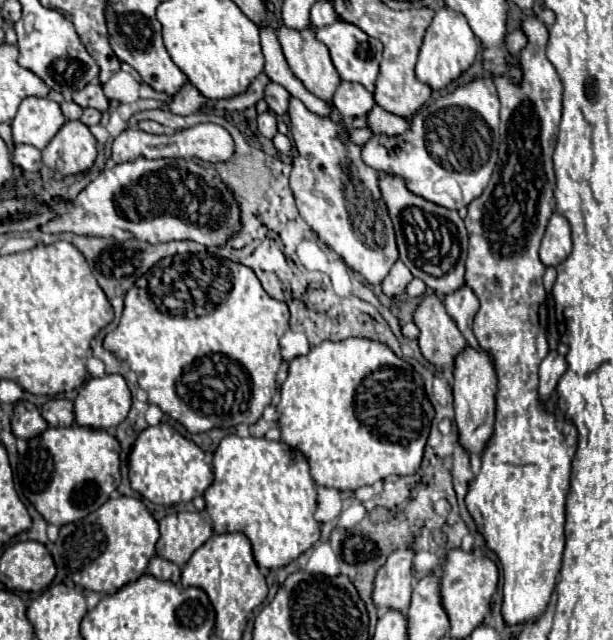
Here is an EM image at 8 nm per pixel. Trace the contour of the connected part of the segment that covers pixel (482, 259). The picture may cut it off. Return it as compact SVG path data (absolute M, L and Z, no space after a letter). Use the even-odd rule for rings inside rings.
M525 16L519 24L519 28L525 32L525 36L529 38L529 44L511 60L515 66L521 68L523 72L523 78L519 84L515 84L509 74L501 74L501 76L493 76L493 82L497 86L497 92L499 92L499 100L501 100L501 146L499 146L499 162L493 170L493 176L487 184L487 188L483 190L483 194L479 198L475 198L471 204L469 204L469 214L465 218L465 226L469 230L469 254L467 254L467 262L465 262L465 284L473 288L473 292L477 294L479 302L481 302L481 308L479 312L475 314L475 320L473 320L473 332L475 332L475 338L479 342L479 346L483 350L489 350L491 352L491 358L495 362L495 370L497 370L497 378L499 378L499 392L497 392L497 414L495 414L495 430L493 430L493 436L487 440L487 446L481 454L481 472L469 482L469 490L467 490L467 496L465 496L465 504L467 504L467 510L471 512L475 524L483 530L483 536L487 540L487 546L497 552L501 564L503 564L503 574L505 574L505 584L503 584L503 618L507 624L517 624L517 622L527 622L535 616L539 616L551 594L553 594L553 588L557 584L557 576L561 572L561 558L563 558L563 548L565 548L565 534L563 534L563 526L565 526L565 500L567 500L567 494L569 494L569 484L571 484L571 460L575 456L575 450L577 450L577 428L571 420L557 420L555 414L551 414L545 406L545 402L541 400L539 396L539 382L537 382L537 370L539 370L539 364L541 360L549 354L549 342L547 342L547 294L545 294L545 288L543 288L543 274L545 274L545 266L543 262L539 260L537 256L537 250L539 250L539 244L541 244L541 238L545 234L545 226L547 226L547 220L549 216L553 214L555 210L555 198L553 198L553 188L555 188L555 170L553 170L553 148L555 148L555 140L557 140L557 128L559 128L559 120L561 120L561 92L563 92L563 86L561 86L561 80L553 68L553 64L547 60L545 56L545 46L547 46L547 38L549 38L549 32L547 32L547 26L537 18L537 16ZM495 282L499 286L499 292L493 294L487 290L487 286Z

